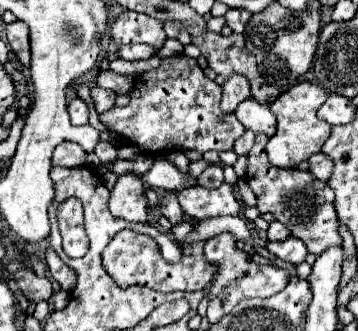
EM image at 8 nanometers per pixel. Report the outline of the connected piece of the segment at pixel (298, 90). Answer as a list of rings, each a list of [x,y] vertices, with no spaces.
[[[299,82],[295,86],[291,86],[289,90],[285,90],[273,104],[271,110],[277,118],[277,132],[273,138],[269,138],[267,142],[267,156],[269,162],[277,168],[295,168],[299,162],[309,160],[313,154],[321,152],[331,126],[323,120],[319,120],[315,116],[315,112],[319,110],[319,106],[327,100],[327,92],[311,82]]]

